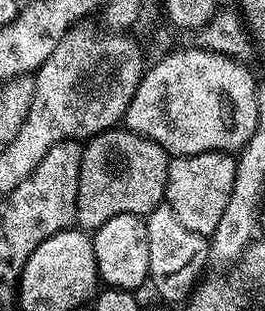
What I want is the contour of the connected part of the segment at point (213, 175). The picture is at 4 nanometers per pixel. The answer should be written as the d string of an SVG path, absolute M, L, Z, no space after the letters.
M224 152L173 157L168 166L164 203L172 206L180 223L188 226L188 230L196 230L196 234L209 238L228 206L228 198L232 198L232 182L236 182L237 165L237 159Z

